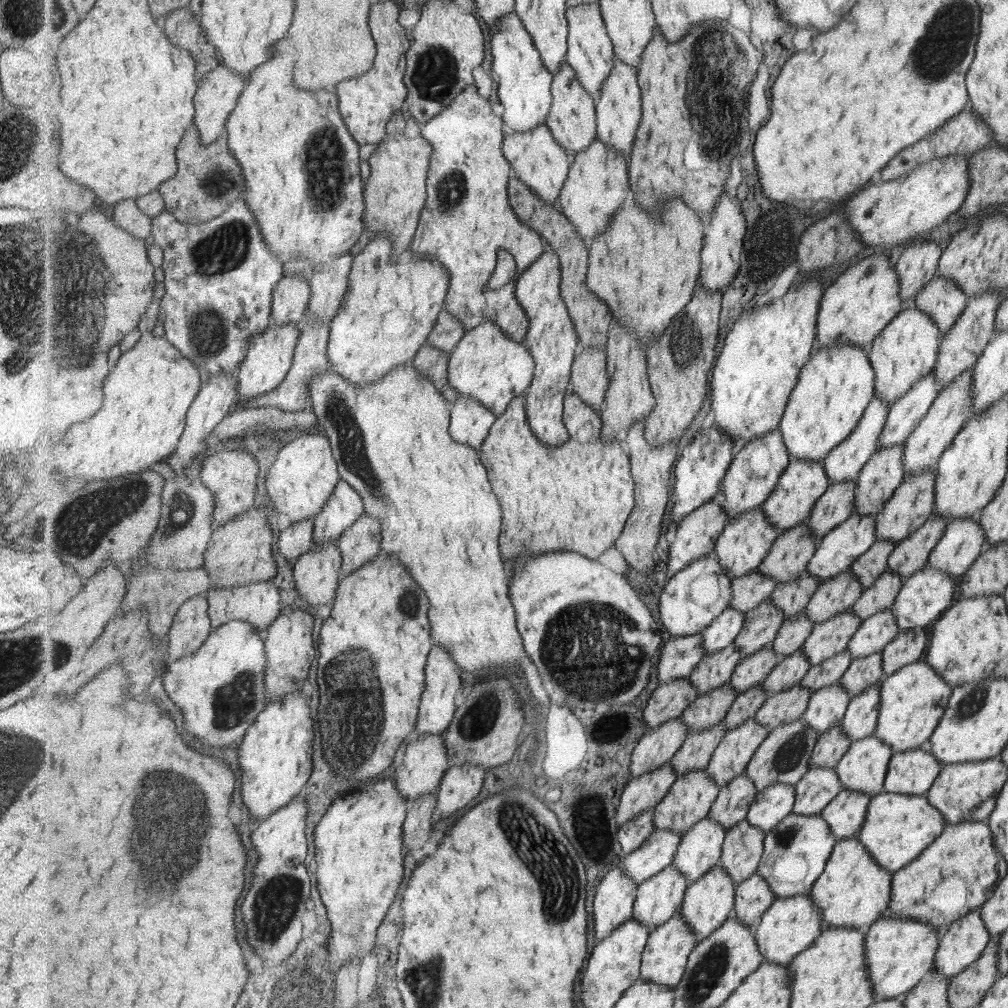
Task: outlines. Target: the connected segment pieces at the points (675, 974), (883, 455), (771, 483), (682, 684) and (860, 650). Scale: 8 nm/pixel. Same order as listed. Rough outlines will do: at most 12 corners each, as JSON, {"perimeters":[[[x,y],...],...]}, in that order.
{"perimeters":[[[679,910],[651,930],[641,979],[675,989],[698,936]],[[905,442],[873,453],[855,514],[878,516],[905,477]],[[781,428],[741,446],[721,486],[729,522],[763,506],[791,461]],[[690,678],[655,689],[643,710],[648,728],[679,718],[698,697]],[[888,608],[862,622],[854,659],[883,652],[898,631]]]}

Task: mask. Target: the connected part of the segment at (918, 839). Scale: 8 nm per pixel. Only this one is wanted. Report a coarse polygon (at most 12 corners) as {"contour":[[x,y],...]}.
{"contour":[[881,792],[858,837],[894,874],[945,826],[924,795]]}

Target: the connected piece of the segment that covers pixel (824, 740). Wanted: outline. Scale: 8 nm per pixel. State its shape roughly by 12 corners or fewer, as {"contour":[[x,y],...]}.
{"contour":[[842,724],[821,734],[810,768],[836,768],[852,744]]}

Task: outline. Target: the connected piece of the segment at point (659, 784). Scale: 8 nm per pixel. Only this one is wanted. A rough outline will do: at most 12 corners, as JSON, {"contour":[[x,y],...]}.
{"contour":[[672,761],[631,779],[621,827],[656,807],[678,779]]}

